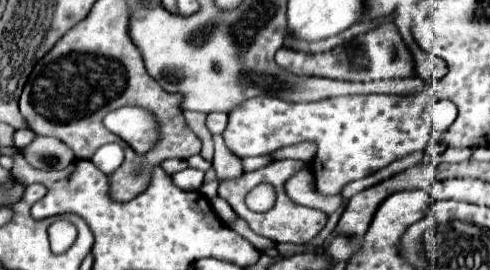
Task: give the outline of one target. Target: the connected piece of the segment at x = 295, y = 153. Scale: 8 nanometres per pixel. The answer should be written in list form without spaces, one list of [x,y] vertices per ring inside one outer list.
[[[303,141],[299,143],[299,147],[285,147],[285,149],[279,149],[279,151],[273,151],[271,157],[273,159],[299,159],[299,161],[311,161],[311,157],[315,155],[315,143],[311,141]]]

